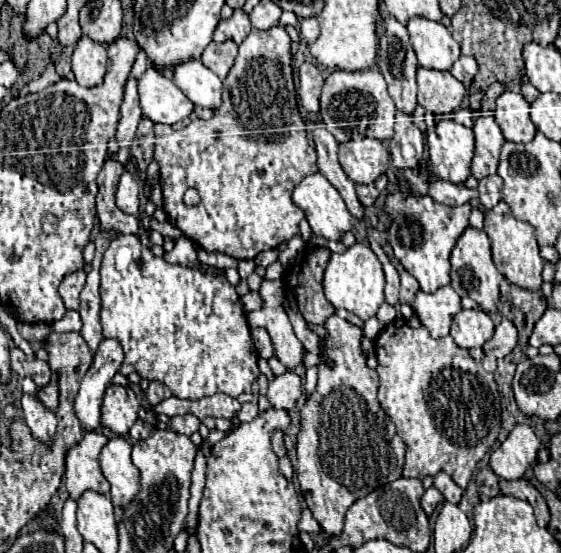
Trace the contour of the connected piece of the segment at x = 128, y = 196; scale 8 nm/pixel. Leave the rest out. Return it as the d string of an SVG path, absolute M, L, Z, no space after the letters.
M124 170L120 184L118 184L118 192L116 192L116 206L122 208L124 214L138 216L138 210L140 210L138 194L140 194L140 190L138 190L136 178L128 170Z

